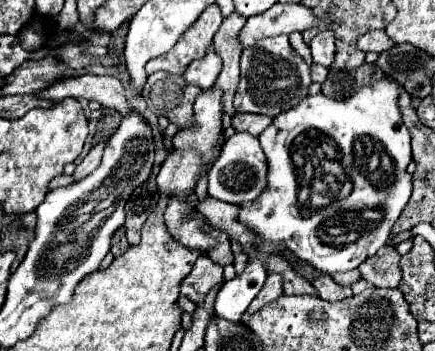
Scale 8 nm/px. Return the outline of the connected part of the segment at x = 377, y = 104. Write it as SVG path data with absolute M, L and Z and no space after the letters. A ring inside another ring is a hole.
M381 79L377 81L375 85L369 85L369 87L363 87L359 89L355 95L351 95L349 99L345 101L337 101L337 99L331 99L331 97L325 97L323 93L319 95L311 95L311 97L305 97L297 107L277 115L273 119L273 123L259 135L259 141L261 141L261 147L265 151L265 157L267 157L267 163L269 163L269 175L267 175L267 189L263 191L263 197L259 197L259 201L253 201L251 205L241 205L241 213L239 213L239 221L245 223L251 231L255 231L257 235L257 245L265 251L265 253L279 253L281 249L291 249L299 259L311 263L315 269L319 269L321 273L335 273L335 271L351 271L355 267L359 267L367 257L373 257L389 239L391 235L391 227L395 223L395 219L401 215L403 207L407 205L409 197L411 197L411 175L407 173L407 165L411 163L411 137L409 137L409 131L407 127L403 125L401 121L401 113L399 113L399 107L397 107L397 89L399 85L395 81L389 81L389 79ZM329 161L337 161L341 163L343 167L343 175L347 179L353 181L355 189L349 197L341 199L339 197L339 189L341 189L341 183L339 179L335 179L333 173L327 173L325 171L325 165ZM365 171L375 171L375 185L371 183L371 179L367 177Z

